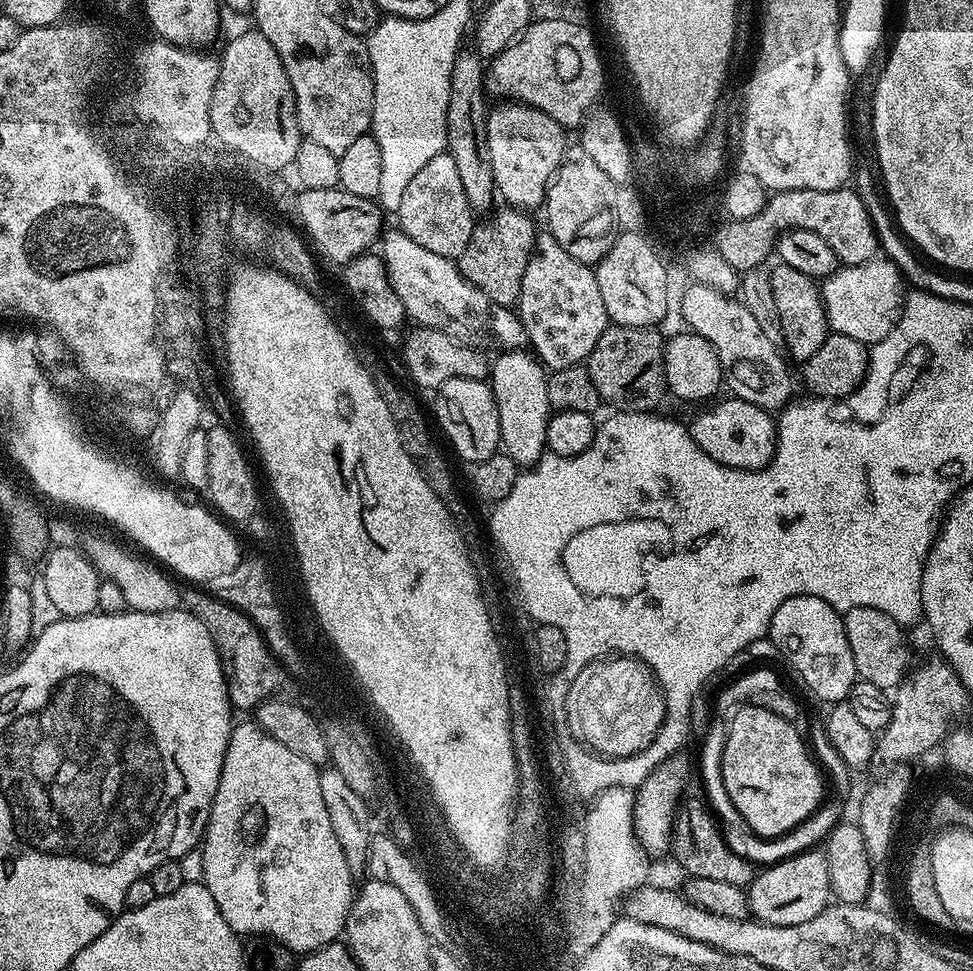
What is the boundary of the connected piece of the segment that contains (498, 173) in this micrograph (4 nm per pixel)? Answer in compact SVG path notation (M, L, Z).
M504 102L501 108L493 107L487 118L488 145L490 146L490 166L494 166L494 182L499 199L505 205L521 210L533 210L545 203L548 194L548 185L552 177L556 175L561 164L566 159L564 152L565 129L560 127L550 114L543 112L541 108L530 108L519 102Z

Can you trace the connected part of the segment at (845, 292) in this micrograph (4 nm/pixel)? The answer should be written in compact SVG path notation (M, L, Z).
M877 258L865 264L837 267L836 273L823 281L822 295L829 329L871 346L882 342L882 338L894 330L904 306L906 284L899 269L889 259Z

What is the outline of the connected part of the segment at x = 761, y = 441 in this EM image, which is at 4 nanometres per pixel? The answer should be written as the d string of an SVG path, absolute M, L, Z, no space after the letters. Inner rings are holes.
M727 398L721 404L705 410L690 423L694 442L710 458L723 464L725 468L743 468L745 470L763 470L772 462L776 454L777 421L764 409L745 400Z

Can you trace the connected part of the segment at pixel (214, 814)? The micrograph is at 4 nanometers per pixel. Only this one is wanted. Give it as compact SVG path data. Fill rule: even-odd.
M255 722L237 723L232 729L232 737L228 739L228 749L224 755L218 790L212 800L212 809L208 815L208 826L202 841L203 848L204 877L202 877L202 883L210 890L214 902L218 902L218 910L222 914L222 918L226 918L226 922L236 933L257 932L260 936L273 936L271 938L273 941L284 944L293 954L317 952L318 949L325 948L328 944L335 944L341 939L348 922L348 913L352 910L354 877L346 862L346 854L338 842L338 834L334 834L334 826L330 824L330 810L326 810L326 802L322 800L320 772L317 765L302 758L302 754L294 754L294 750L290 750L290 746L282 746L282 742L278 742Z

